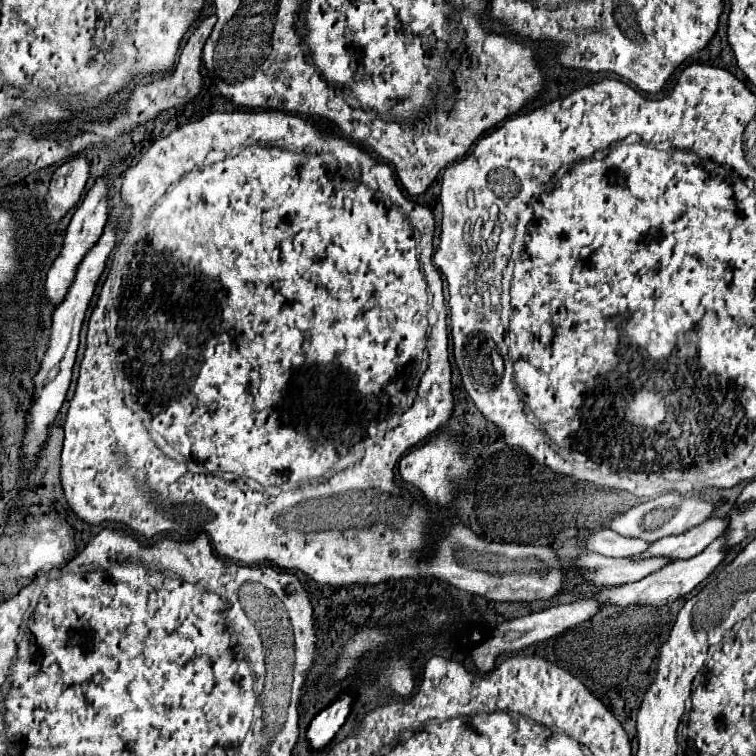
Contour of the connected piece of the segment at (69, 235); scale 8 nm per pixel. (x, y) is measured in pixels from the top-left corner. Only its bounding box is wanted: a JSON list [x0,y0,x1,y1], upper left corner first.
[44,178,108,308]

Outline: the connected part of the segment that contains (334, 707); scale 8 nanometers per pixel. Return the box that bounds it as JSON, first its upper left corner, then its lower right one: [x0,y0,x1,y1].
[306,692,352,752]

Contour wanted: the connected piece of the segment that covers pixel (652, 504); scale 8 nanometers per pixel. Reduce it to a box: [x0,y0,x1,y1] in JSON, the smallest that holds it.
[610,492,714,542]

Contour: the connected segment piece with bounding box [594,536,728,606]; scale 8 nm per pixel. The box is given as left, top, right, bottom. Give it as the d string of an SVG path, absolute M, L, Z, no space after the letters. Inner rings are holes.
M722 536L716 538L708 548L704 548L704 552L688 558L688 560L676 560L666 564L664 568L652 572L650 576L638 580L638 582L630 582L630 584L620 584L620 586L612 586L612 588L602 588L600 592L596 592L596 600L600 600L600 606L630 606L630 604L640 604L640 606L664 606L676 598L686 596L688 592L692 592L724 558L726 558L728 550L722 548Z

